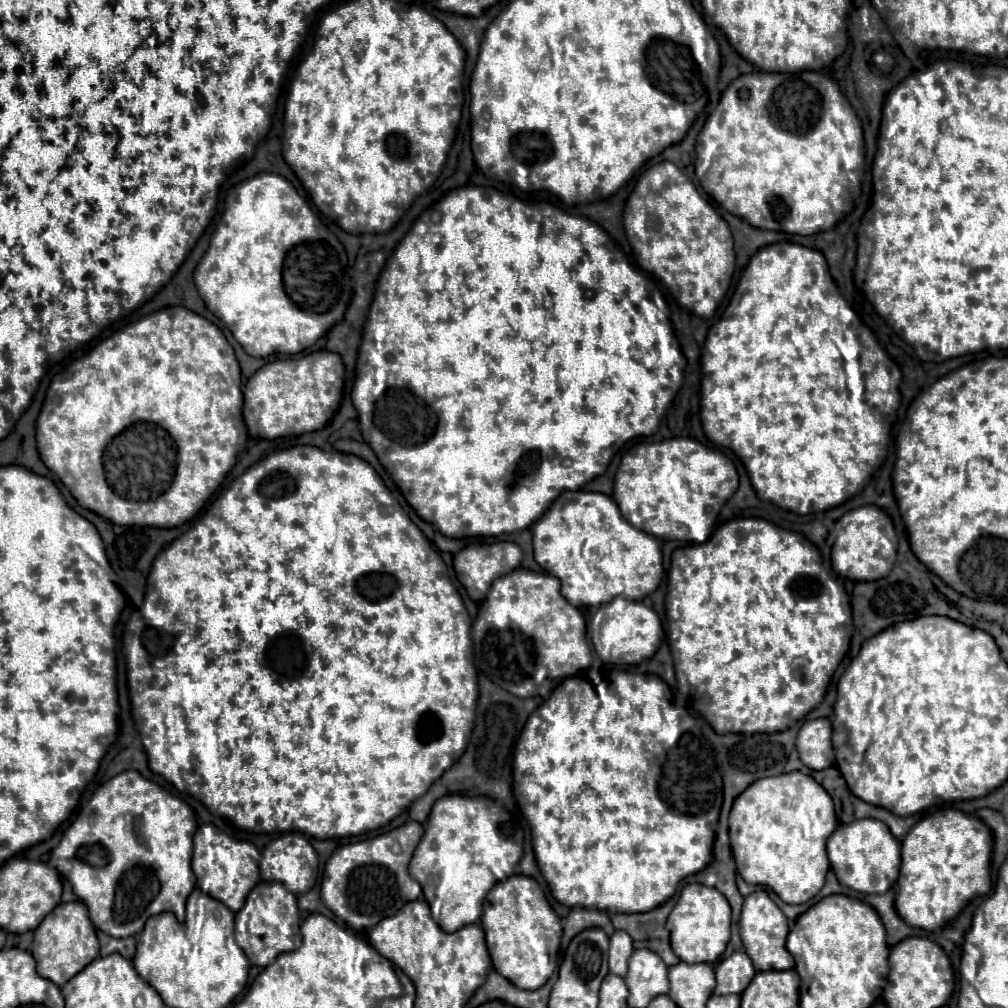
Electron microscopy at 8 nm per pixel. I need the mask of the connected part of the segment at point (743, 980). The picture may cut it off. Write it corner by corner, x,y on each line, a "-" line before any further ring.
736,951
730,957
722,959
716,965
716,987
714,993
716,995
728,995
728,993
742,993
744,987
748,987
748,983
754,977
754,967
752,961
748,959
748,955
744,951

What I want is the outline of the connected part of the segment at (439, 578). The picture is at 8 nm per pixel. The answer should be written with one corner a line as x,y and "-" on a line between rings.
296,445
268,455
248,469
182,537
160,551
152,563
140,612
148,626
168,631
168,641
176,633
174,647
170,643
168,651
154,653
147,651
136,635
128,636
125,641
132,713
148,753
150,769
170,781
178,791
190,793
196,799
200,797
210,811
230,819
244,831
300,831
314,839
332,839
380,829
398,817
414,799
422,797
460,759
468,745
478,699
470,615
446,575
442,557
408,519
368,461
350,453
326,453
312,445

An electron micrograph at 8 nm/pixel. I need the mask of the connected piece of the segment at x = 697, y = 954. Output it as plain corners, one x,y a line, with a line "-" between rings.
700,883
686,885
666,923
672,951
684,963
716,963
730,941
730,915
730,905
718,889

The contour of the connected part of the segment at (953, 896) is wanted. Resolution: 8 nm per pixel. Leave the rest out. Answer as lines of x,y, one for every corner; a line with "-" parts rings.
944,809
940,815
928,815
918,821
902,839
902,867
896,881
896,911
912,927
938,929
956,919
960,909
976,895
990,891
992,831
978,817
956,809

